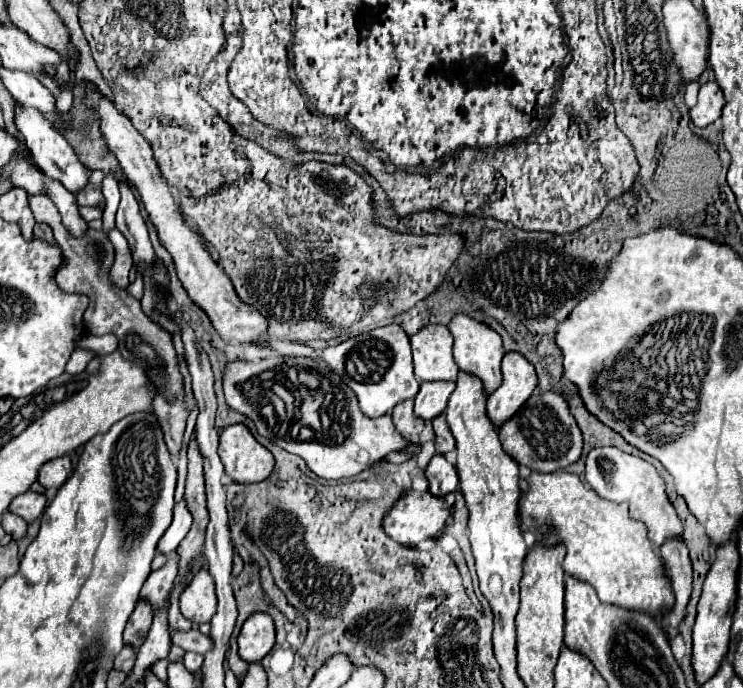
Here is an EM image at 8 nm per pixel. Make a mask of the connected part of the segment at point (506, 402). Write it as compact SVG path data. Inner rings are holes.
M520 353L504 355L502 375L502 385L488 397L488 417L494 427L506 423L536 389L536 371Z

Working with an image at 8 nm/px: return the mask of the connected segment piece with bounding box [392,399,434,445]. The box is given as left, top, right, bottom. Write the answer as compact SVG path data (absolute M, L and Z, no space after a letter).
M406 399L398 403L392 411L394 425L398 431L402 431L404 439L410 439L412 443L424 445L426 441L434 441L434 431L432 431L432 421L420 419L414 415L414 399Z

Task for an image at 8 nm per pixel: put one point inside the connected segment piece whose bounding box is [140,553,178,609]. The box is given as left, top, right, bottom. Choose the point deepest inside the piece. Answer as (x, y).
(155, 591)

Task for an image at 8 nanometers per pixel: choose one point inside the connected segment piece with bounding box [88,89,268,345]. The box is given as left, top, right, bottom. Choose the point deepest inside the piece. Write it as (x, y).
(205, 282)

